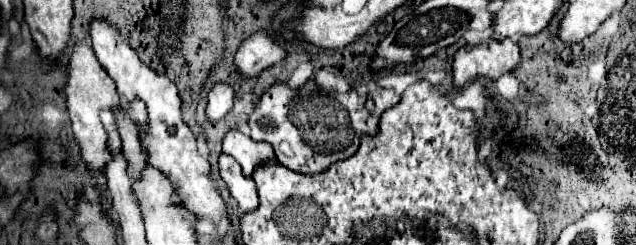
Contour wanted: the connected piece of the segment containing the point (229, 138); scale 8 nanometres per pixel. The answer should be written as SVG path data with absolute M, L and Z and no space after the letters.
M229 131L223 139L223 153L231 155L243 169L245 177L253 177L253 171L267 161L275 161L271 145L257 143L241 131Z

